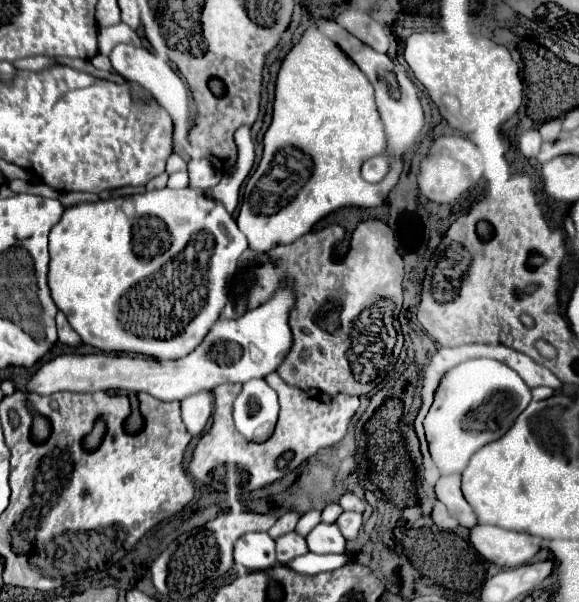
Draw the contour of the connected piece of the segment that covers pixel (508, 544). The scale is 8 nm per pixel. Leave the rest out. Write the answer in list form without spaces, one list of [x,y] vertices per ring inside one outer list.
[[[482,524],[470,528],[468,540],[484,560],[504,568],[516,568],[526,564],[540,550],[542,542],[540,538],[530,534]]]

